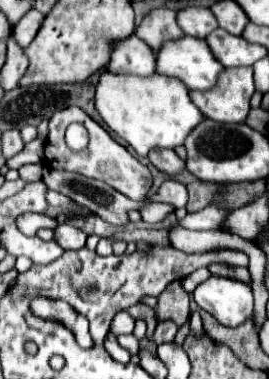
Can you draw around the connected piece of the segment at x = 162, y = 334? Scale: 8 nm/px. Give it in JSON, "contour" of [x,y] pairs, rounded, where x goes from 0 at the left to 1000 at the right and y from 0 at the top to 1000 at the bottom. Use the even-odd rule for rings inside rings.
{"contour":[[[595,847],[580,863],[580,879],[572,879],[572,905],[602,910],[602,905],[647,900],[654,873],[662,873],[662,858],[647,847]]]}

